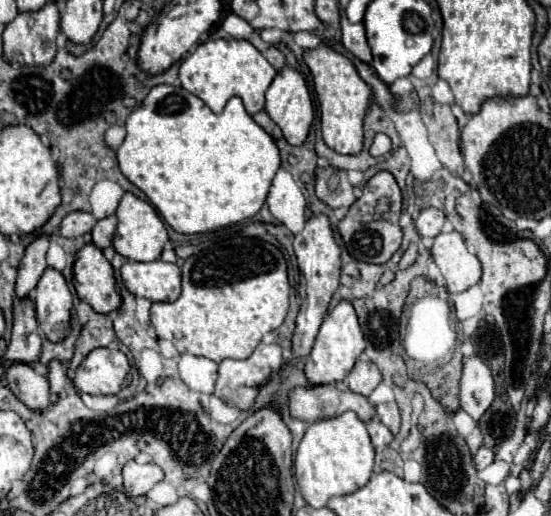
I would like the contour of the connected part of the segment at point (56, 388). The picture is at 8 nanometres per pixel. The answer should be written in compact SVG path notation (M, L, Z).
M53 358L53 360L47 364L47 368L49 368L47 378L49 378L51 390L53 390L55 394L59 394L59 392L71 382L71 378L67 376L67 370L63 368L63 364L61 364L57 358Z

